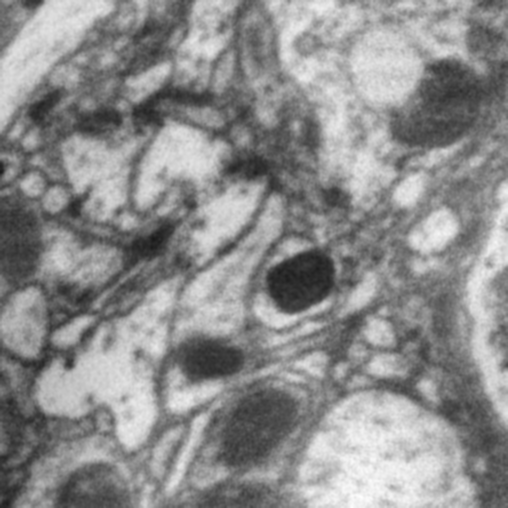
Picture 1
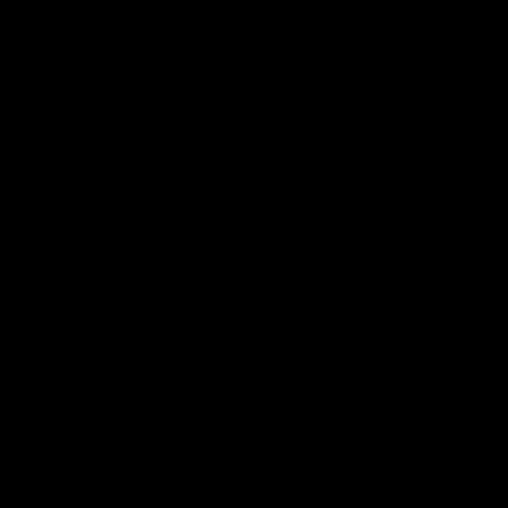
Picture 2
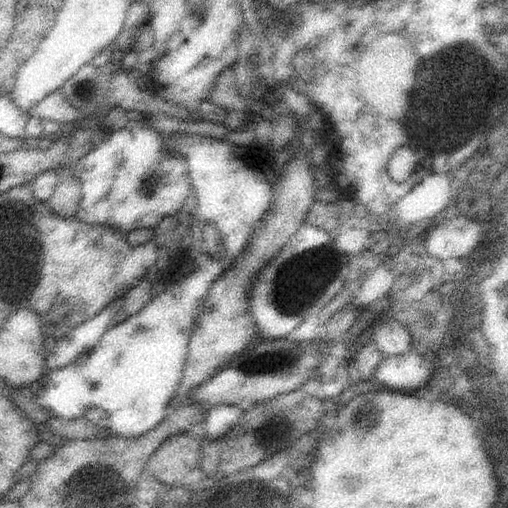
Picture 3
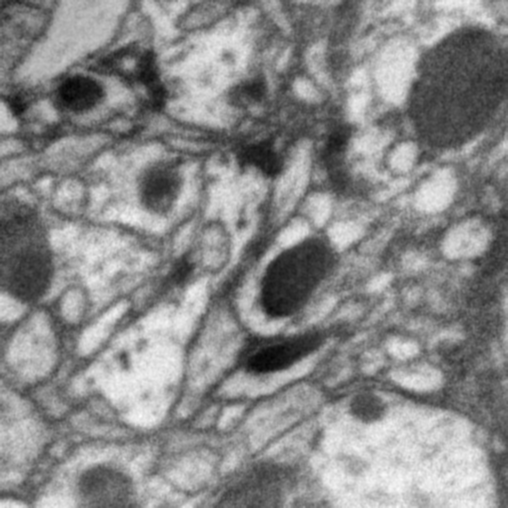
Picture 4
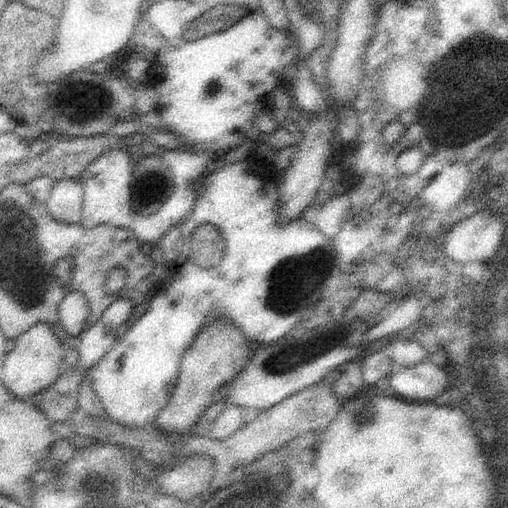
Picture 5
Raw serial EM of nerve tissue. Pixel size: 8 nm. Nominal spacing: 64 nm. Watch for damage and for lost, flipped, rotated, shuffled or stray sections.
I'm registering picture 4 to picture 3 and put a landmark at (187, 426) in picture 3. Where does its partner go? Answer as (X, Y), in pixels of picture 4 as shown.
(194, 431)

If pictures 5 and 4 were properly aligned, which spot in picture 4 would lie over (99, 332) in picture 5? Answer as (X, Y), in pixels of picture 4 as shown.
(100, 328)

